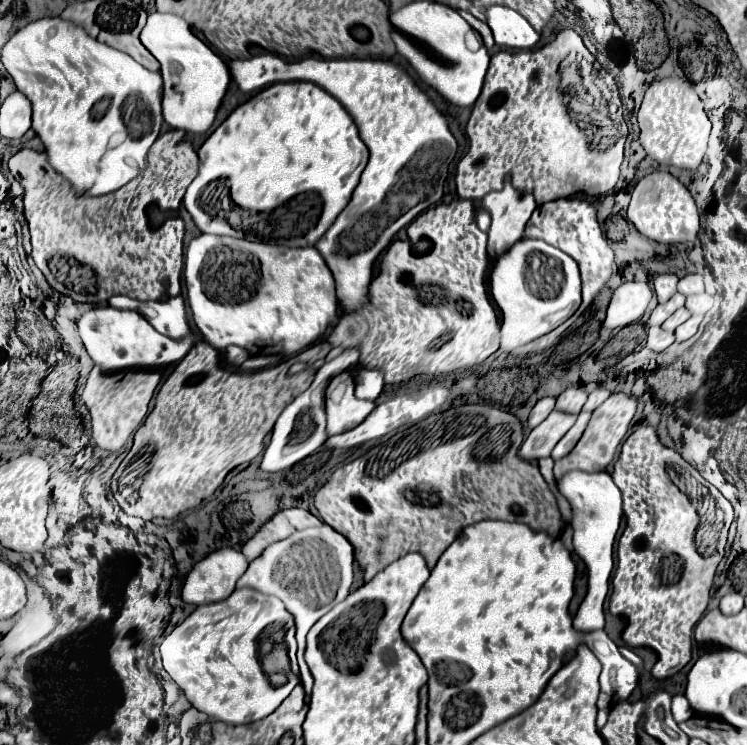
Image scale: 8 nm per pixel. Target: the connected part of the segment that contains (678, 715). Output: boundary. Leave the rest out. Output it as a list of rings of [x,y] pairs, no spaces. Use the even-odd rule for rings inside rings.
[[[683,695],[673,697],[673,717],[675,717],[677,723],[693,717],[693,709],[689,707],[689,703],[687,703],[687,699]]]

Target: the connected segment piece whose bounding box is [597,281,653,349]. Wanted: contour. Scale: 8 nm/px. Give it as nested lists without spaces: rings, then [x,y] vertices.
[[[623,283],[613,291],[611,303],[607,307],[607,317],[601,325],[601,339],[597,341],[597,349],[611,337],[615,329],[623,329],[631,323],[637,323],[645,313],[645,307],[651,299],[651,289],[647,283]]]

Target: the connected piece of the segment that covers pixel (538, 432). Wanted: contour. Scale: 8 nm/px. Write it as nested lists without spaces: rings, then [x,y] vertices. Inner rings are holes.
[[[553,411],[543,423],[539,423],[535,429],[531,429],[531,433],[527,435],[527,439],[523,441],[523,445],[519,449],[519,455],[527,461],[539,461],[543,457],[551,457],[553,447],[571,429],[575,419],[577,419],[577,415]]]

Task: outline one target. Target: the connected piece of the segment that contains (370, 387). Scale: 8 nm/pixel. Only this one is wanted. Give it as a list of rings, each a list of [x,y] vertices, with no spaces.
[[[357,367],[353,371],[355,377],[355,397],[357,399],[369,399],[375,401],[379,397],[379,393],[383,391],[383,373],[377,369],[363,369]]]

